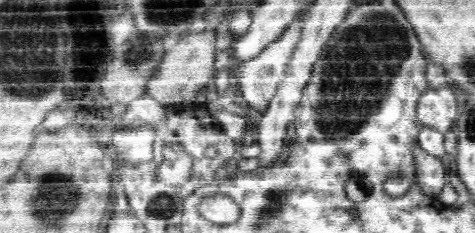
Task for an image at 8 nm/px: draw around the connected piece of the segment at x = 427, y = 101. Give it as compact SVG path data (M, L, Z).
M449 84L430 88L418 103L418 120L430 124L444 133L453 130L458 117L458 99Z

